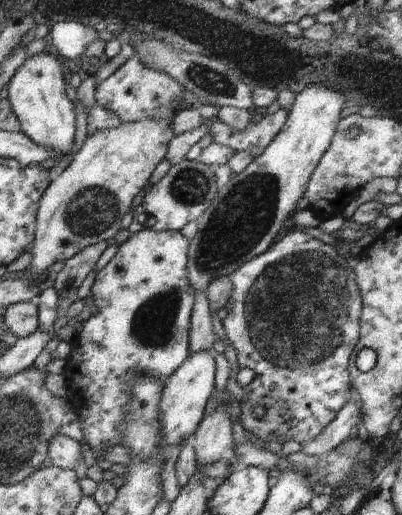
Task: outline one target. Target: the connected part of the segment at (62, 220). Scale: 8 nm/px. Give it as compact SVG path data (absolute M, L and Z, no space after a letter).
M169 114L163 119L122 123L119 128L101 130L85 139L69 166L49 185L41 199L36 239L31 250L32 261L27 268L29 277L37 280L36 273L47 270L51 264L59 260L69 260L89 245L111 240L119 234L123 218L129 214L129 210L133 211L155 168L168 155L170 142L176 135L171 130L172 117L173 114Z

